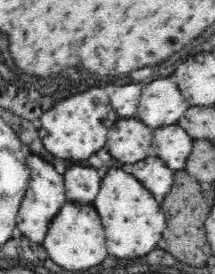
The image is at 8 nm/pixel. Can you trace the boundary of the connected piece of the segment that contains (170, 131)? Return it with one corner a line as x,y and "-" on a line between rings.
177,123
152,130
152,154
165,162
174,172
186,169
187,157
193,147
193,138

